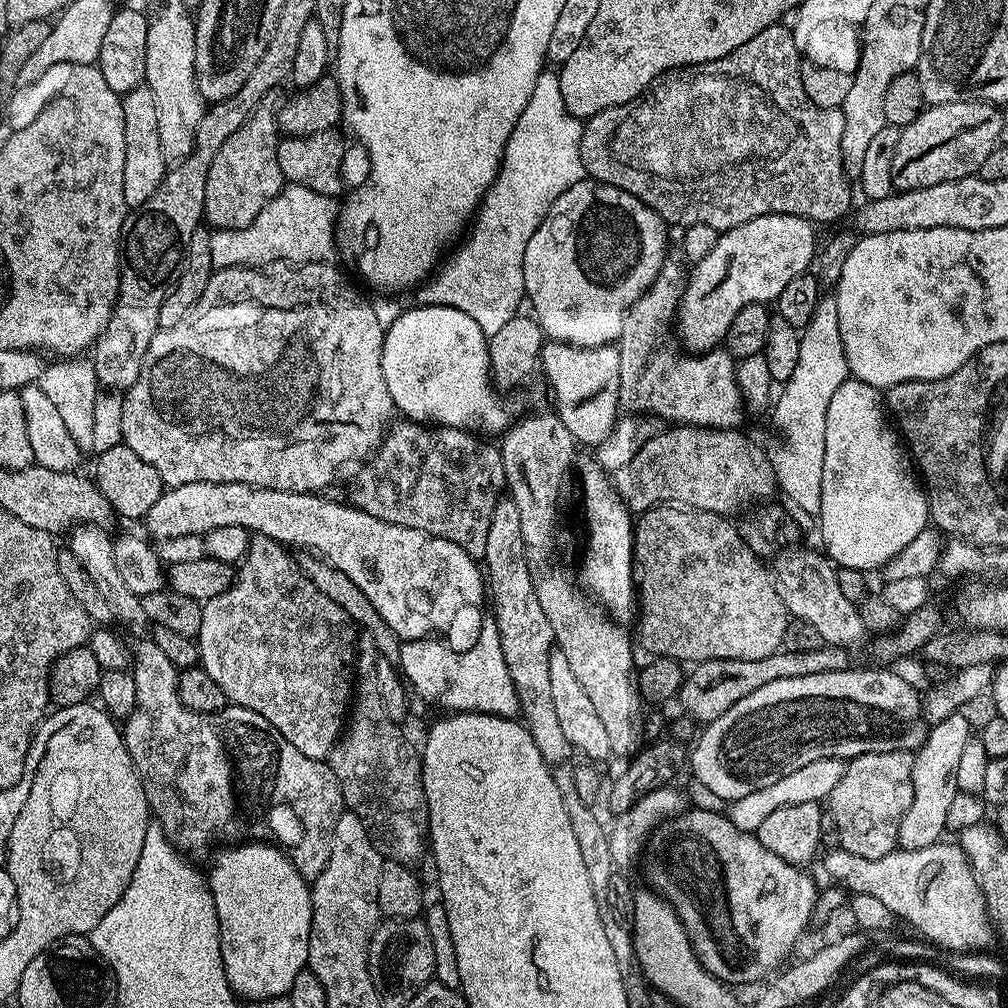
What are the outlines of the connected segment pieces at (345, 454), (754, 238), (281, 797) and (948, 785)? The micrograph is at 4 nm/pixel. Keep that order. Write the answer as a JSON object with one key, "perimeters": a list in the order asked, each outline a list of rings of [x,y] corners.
{"perimeters":[[[[284,262],[279,266],[273,267],[271,270],[242,267],[217,268],[213,271],[210,282],[206,286],[206,290],[212,290],[214,286],[224,288],[224,302],[230,302],[230,306],[232,306],[232,308],[238,308],[238,310],[230,310],[230,322],[232,322],[232,328],[242,328],[244,324],[248,324],[248,322],[244,322],[244,320],[246,320],[246,316],[248,316],[248,314],[244,314],[244,312],[246,312],[246,308],[250,308],[250,312],[252,312],[252,316],[250,316],[250,318],[252,318],[252,320],[256,320],[256,318],[258,318],[258,314],[260,314],[260,324],[252,324],[252,326],[258,326],[258,330],[256,330],[256,332],[246,332],[246,334],[248,334],[248,336],[252,336],[252,340],[254,340],[254,338],[256,338],[256,340],[266,340],[266,350],[234,350],[234,354],[236,354],[234,358],[236,358],[236,362],[242,366],[240,370],[238,370],[238,368],[234,368],[234,370],[232,370],[232,350],[224,350],[222,346],[220,346],[220,350],[218,350],[218,348],[166,348],[164,340],[150,338],[150,346],[144,355],[142,370],[138,374],[138,378],[134,382],[134,386],[130,386],[126,389],[122,396],[124,402],[124,405],[122,406],[122,443],[130,450],[134,450],[134,454],[138,454],[138,458],[142,458],[142,462],[150,462],[150,466],[154,466],[154,470],[158,470],[158,478],[162,478],[164,485],[168,488],[176,488],[184,486],[187,483],[246,483],[252,488],[273,488],[278,491],[310,492],[320,494],[325,491],[323,488],[326,487],[327,484],[335,482],[336,475],[338,475],[339,472],[347,466],[347,464],[357,463],[356,465],[359,465],[361,462],[367,461],[368,457],[376,451],[377,446],[379,446],[381,440],[383,440],[385,431],[389,427],[390,421],[394,416],[392,399],[386,390],[386,378],[382,378],[382,342],[384,341],[386,324],[385,321],[380,321],[380,316],[376,313],[375,306],[372,305],[371,302],[368,301],[367,298],[351,284],[351,282],[348,281],[334,265],[335,263],[332,262],[321,262],[318,264]]],[[[762,214],[719,233],[714,250],[695,261],[687,273],[684,293],[676,307],[675,339],[692,354],[723,345],[726,330],[730,330],[730,322],[742,306],[771,305],[790,281],[813,267],[818,251],[815,230],[807,216]]],[[[151,638],[131,641],[130,656],[137,698],[134,710],[122,724],[124,745],[140,776],[148,811],[168,835],[168,841],[185,854],[193,854],[219,836],[225,836],[228,842],[275,844],[287,852],[304,880],[316,880],[330,862],[334,826],[345,811],[340,780],[334,770],[324,760],[306,758],[298,746],[286,742],[254,710],[225,706],[218,713],[202,715],[187,709],[176,690],[178,669]]],[[[955,714],[945,720],[936,720],[933,726],[924,745],[914,752],[914,802],[910,802],[910,810],[898,830],[900,848],[925,848],[937,843],[943,837],[940,835],[945,835],[946,813],[958,791],[955,778],[962,750],[970,739],[968,720],[964,714]]]]}

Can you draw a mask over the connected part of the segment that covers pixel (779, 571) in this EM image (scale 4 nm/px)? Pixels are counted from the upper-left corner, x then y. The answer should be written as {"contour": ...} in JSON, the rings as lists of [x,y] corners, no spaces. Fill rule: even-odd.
{"contour":[[[803,546],[789,547],[780,557],[777,555],[774,579],[776,589],[782,602],[788,608],[789,617],[795,618],[801,624],[814,626],[818,630],[821,641],[833,648],[851,649],[851,644],[856,644],[866,636],[862,626],[859,607],[851,604],[838,586],[836,568],[827,555],[819,551],[811,552]]]}

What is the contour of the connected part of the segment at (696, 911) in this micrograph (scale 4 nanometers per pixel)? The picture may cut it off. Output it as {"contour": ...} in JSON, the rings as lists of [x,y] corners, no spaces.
{"contour":[[[692,806],[681,812],[679,816],[674,816],[672,819],[666,820],[663,824],[653,828],[651,836],[648,837],[647,844],[644,845],[642,864],[643,860],[644,876],[648,879],[647,887],[660,896],[678,914],[678,918],[686,930],[686,934],[690,938],[692,948],[696,952],[696,957],[700,960],[703,968],[710,975],[724,981],[729,986],[752,984],[755,980],[760,980],[759,982],[767,981],[785,963],[783,960],[791,954],[792,947],[799,942],[800,935],[804,932],[804,927],[811,922],[812,911],[815,913],[818,908],[818,887],[816,888],[815,882],[804,873],[807,871],[803,867],[778,858],[778,854],[774,854],[774,850],[766,850],[766,846],[762,846],[762,842],[758,842],[755,834],[740,830],[720,810],[712,811]]]}

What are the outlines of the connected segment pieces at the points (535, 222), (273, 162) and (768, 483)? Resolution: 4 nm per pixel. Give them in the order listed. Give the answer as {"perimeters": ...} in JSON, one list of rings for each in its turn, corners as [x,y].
{"perimeters":[[[[551,70],[541,72],[538,82],[534,82],[534,90],[530,92],[530,102],[526,102],[526,110],[522,110],[522,118],[518,118],[506,142],[506,150],[496,180],[489,186],[463,237],[464,245],[439,265],[438,271],[431,279],[415,289],[416,296],[420,299],[417,301],[421,305],[441,304],[447,308],[462,310],[462,314],[468,314],[470,318],[474,318],[474,322],[478,322],[478,326],[487,337],[498,334],[498,330],[502,330],[502,326],[506,326],[510,318],[518,315],[521,311],[520,300],[522,304],[525,299],[526,242],[534,238],[534,230],[538,230],[552,203],[567,188],[585,179],[584,163],[580,157],[580,139],[583,133],[582,121],[577,116],[570,115],[562,102],[559,75]]],[[[279,91],[266,94],[266,98],[258,102],[254,114],[250,114],[250,118],[246,118],[246,122],[242,122],[242,126],[238,126],[226,142],[222,142],[222,150],[214,154],[214,162],[210,162],[206,178],[203,215],[213,229],[248,228],[250,222],[254,222],[254,218],[258,218],[264,207],[285,187],[282,170],[278,170],[276,149],[282,139],[278,115],[282,100],[280,95]]],[[[668,426],[657,431],[638,450],[626,466],[614,472],[616,492],[624,499],[628,511],[639,514],[657,506],[683,506],[698,512],[713,512],[731,517],[740,504],[751,500],[764,502],[777,495],[776,475],[772,469],[771,455],[763,452],[744,430],[734,428],[698,428],[695,426]]]]}

